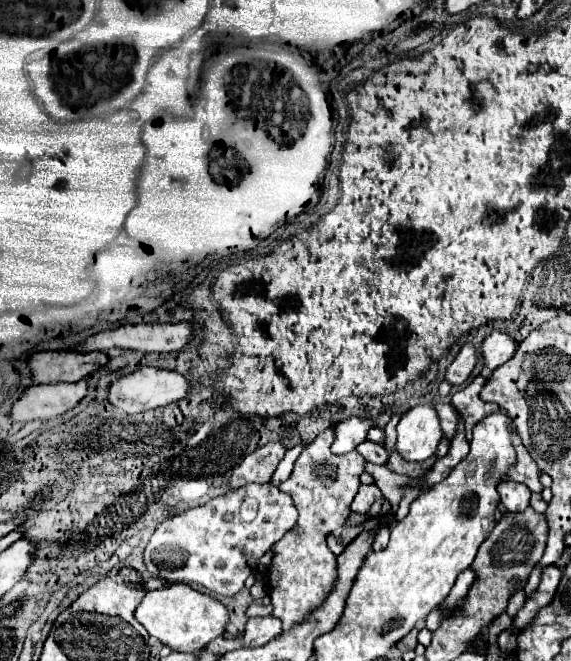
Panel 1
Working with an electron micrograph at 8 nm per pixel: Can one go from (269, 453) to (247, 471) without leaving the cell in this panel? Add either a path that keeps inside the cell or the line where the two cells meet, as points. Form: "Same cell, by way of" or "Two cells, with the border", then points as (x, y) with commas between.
Same cell, by way of (254, 456)

